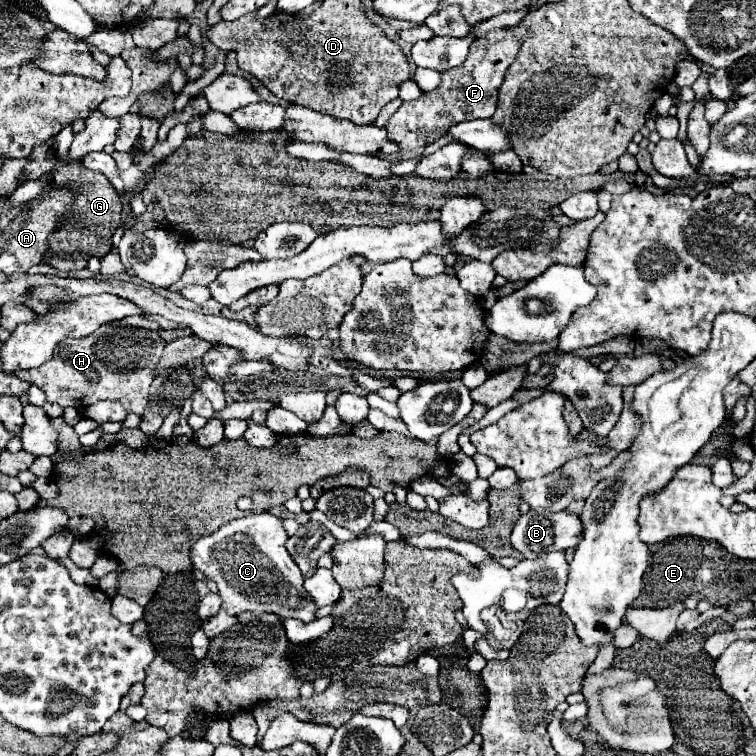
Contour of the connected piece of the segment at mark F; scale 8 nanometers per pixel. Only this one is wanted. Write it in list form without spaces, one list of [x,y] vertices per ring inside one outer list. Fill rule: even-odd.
[[[518,24],[508,30],[506,28],[492,30],[486,34],[486,38],[474,40],[470,44],[470,54],[466,62],[454,70],[446,70],[436,90],[424,92],[418,100],[404,102],[396,110],[396,114],[384,126],[388,132],[388,140],[396,142],[404,150],[416,150],[436,142],[440,136],[448,132],[450,126],[456,126],[462,120],[492,118],[492,112],[496,110],[496,96],[500,84],[504,82],[504,74],[510,68],[510,64],[516,60],[516,54],[520,52],[520,44],[526,40],[526,36],[528,36],[528,28]]]

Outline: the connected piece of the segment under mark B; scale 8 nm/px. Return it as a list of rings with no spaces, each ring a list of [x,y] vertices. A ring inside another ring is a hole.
[[[530,510],[526,514],[522,514],[512,530],[510,542],[512,548],[522,552],[526,558],[536,558],[540,554],[548,554],[554,550],[570,550],[576,548],[576,544],[580,542],[580,536],[584,534],[584,526],[582,520],[576,514],[570,514],[568,510],[562,512],[548,512],[548,510]]]

